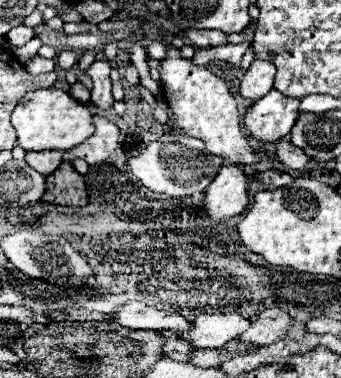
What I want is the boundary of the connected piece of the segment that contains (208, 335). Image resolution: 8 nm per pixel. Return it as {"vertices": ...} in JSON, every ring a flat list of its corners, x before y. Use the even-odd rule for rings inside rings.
{"vertices":[[236,310,200,314,192,318,192,322,196,324,196,328,186,332,184,338,190,340,196,348,222,348,230,340,240,338,252,326,252,322]]}

